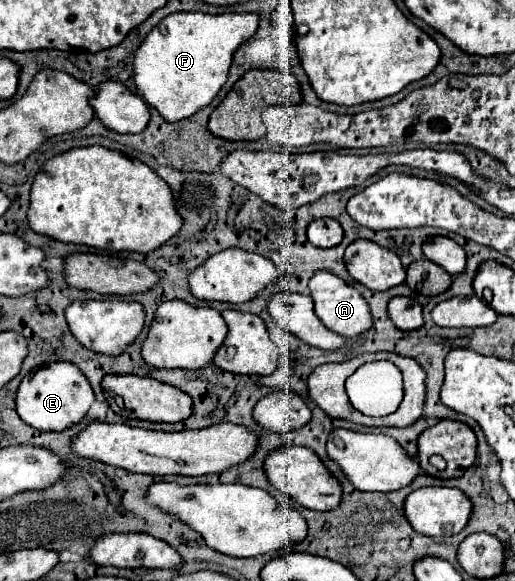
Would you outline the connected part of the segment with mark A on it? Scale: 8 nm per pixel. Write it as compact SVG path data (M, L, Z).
M317 271L309 279L309 295L315 303L317 317L333 333L339 333L341 337L355 337L371 327L371 311L369 311L367 301L337 275L333 275L329 271Z

